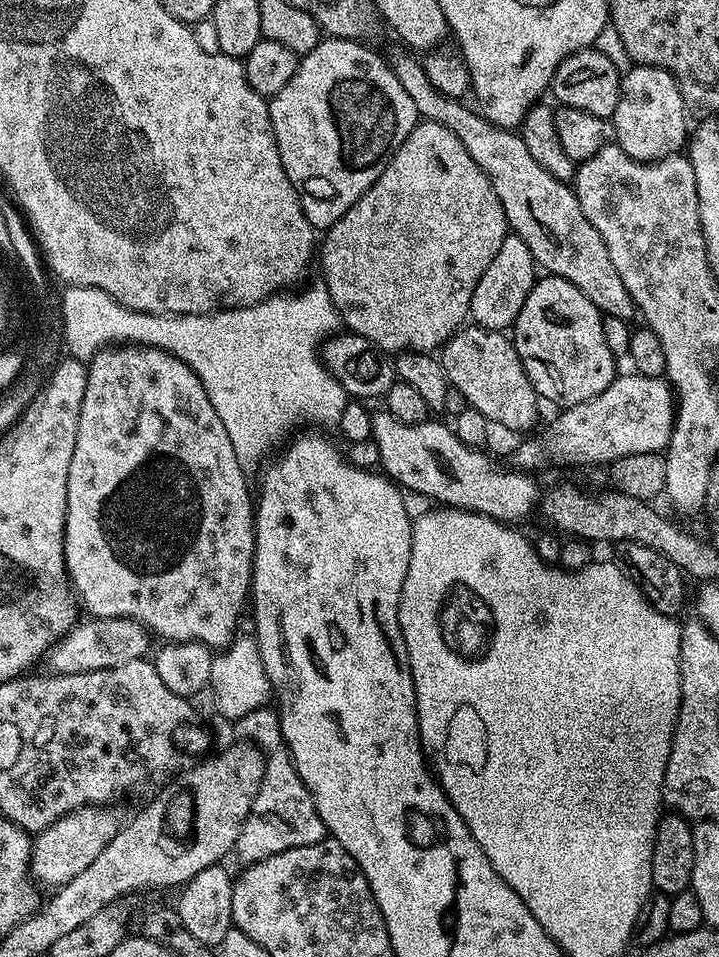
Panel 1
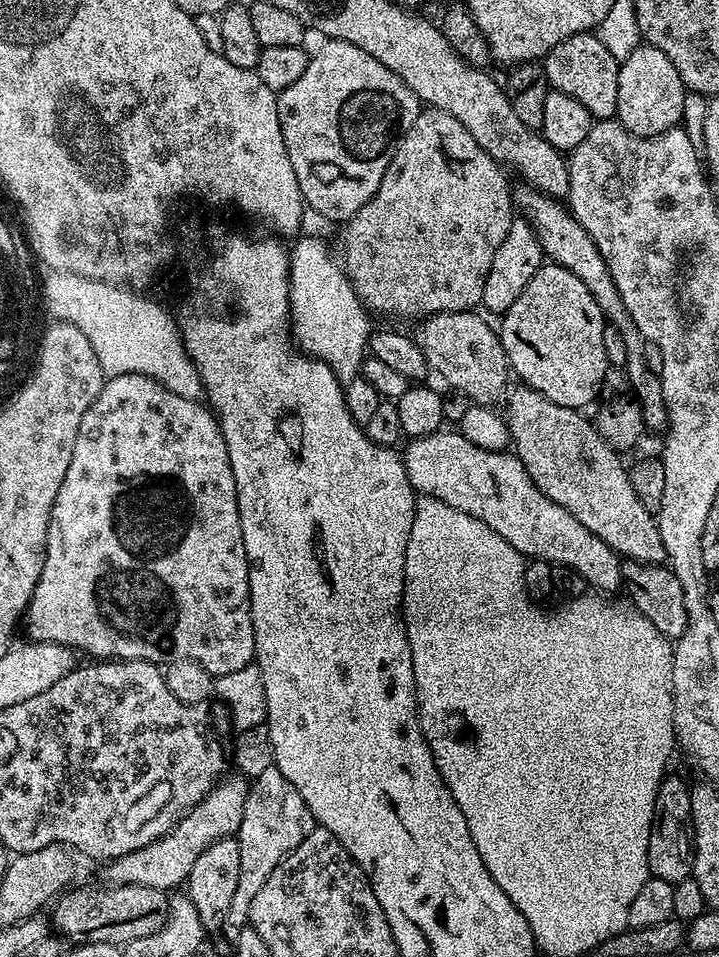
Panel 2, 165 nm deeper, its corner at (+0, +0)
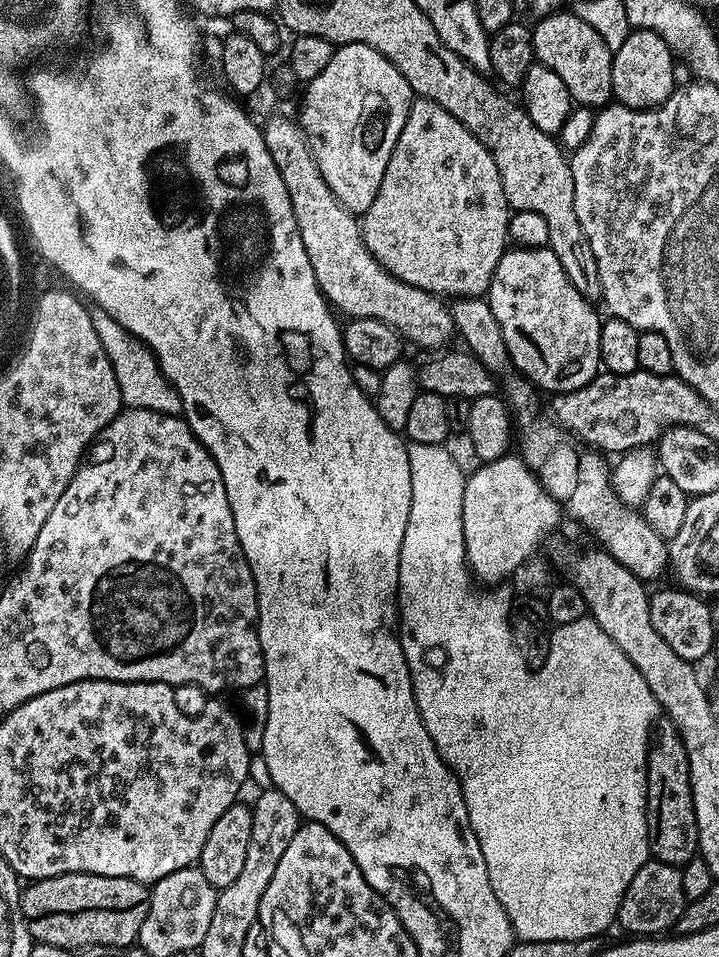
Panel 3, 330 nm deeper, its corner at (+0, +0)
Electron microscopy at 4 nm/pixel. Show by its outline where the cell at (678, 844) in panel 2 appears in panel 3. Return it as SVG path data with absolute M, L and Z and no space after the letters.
M664 718L653 727L652 737L648 739L648 761L646 762L646 786L648 787L648 850L655 859L683 866L691 862L698 852L698 826L696 825L696 815L694 814L694 798L690 790L690 762L686 754L686 746L682 746L682 734L672 725L671 720Z

